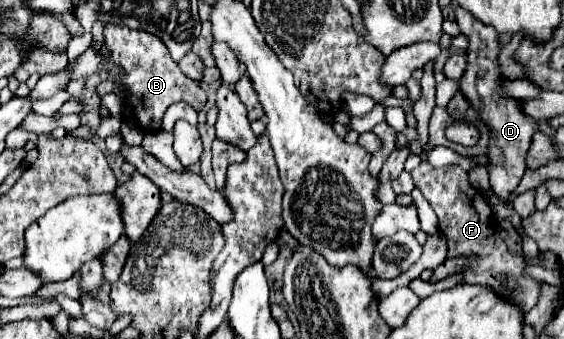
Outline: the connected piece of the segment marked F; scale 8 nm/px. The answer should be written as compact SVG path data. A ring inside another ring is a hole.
M420 161L420 165L412 171L412 179L414 185L422 191L422 195L432 205L434 213L438 215L440 233L448 241L448 257L470 255L470 253L480 255L480 259L468 269L468 273L464 271L464 283L480 283L480 285L494 287L502 297L510 297L510 301L518 301L524 313L530 311L536 305L540 283L522 275L524 259L512 255L506 243L496 235L496 221L492 217L492 211L486 205L484 197L478 195L476 189L470 185L466 171L458 165L436 169L428 161Z

